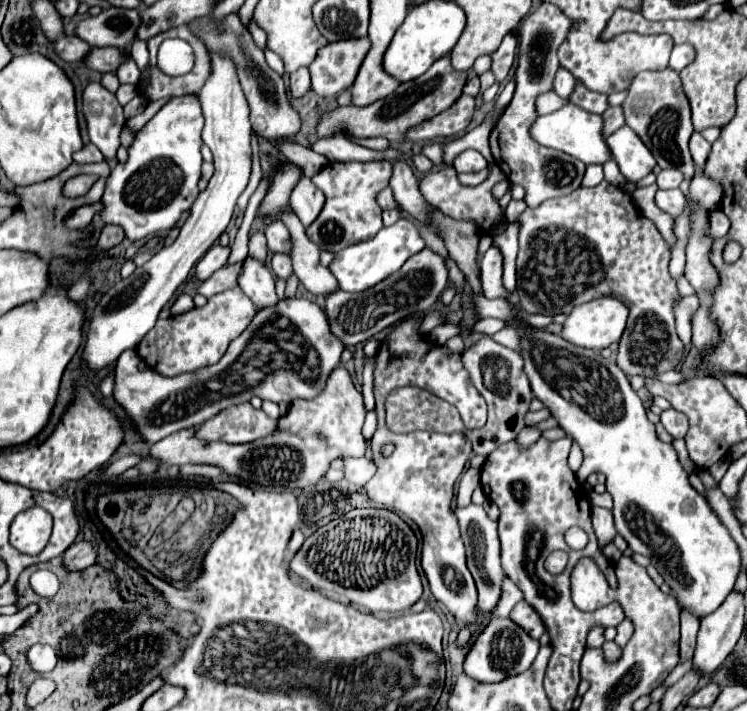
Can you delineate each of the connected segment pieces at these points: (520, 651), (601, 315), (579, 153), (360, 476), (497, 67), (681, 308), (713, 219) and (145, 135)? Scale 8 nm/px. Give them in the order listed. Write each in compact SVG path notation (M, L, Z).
M493 616L473 642L471 650L467 652L463 670L479 682L501 682L507 676L525 672L533 664L537 652L539 652L539 640L527 636L527 632L523 632L523 628L519 628L519 624L515 624L513 620Z
M613 296L591 300L591 302L585 302L581 306L575 306L571 310L571 314L567 314L567 318L563 322L561 338L565 338L567 342L571 342L575 346L581 346L581 348L603 350L609 344L619 342L619 338L625 330L625 324L627 324L627 316L629 316L629 310L621 304L621 300L615 300Z
M567 102L563 108L555 110L551 114L539 116L531 124L529 134L537 144L571 154L571 156L583 160L585 164L605 164L607 160L611 160L611 154L609 154L609 148L601 136L601 128L603 128L603 118L599 114L591 114L583 108Z
M343 456L340 458L345 464L345 478L353 484L363 486L373 474L375 474L375 464L371 462L371 458L349 458Z
M511 32L511 34L507 34L507 36L503 38L503 42L501 42L501 46L495 50L495 54L491 54L491 56L493 56L493 66L491 66L491 70L493 70L493 74L495 74L495 78L497 78L499 82L505 82L505 78L507 78L511 66L513 66L515 46L517 46L517 38L515 38L515 34Z
M679 296L675 302L675 326L683 344L691 344L691 314L699 308L697 296Z
M713 210L709 214L709 222L707 222L707 228L705 228L705 236L709 236L711 240L717 240L717 238L727 236L728 231L729 218L721 210Z
M179 96L173 98L171 102L167 102L135 136L131 148L129 148L129 158L125 164L117 164L109 178L107 178L107 186L105 186L105 194L103 194L103 220L107 224L119 224L125 230L125 236L133 242L143 240L151 234L157 232L165 232L171 230L179 218L191 210L191 204L195 202L195 196L199 196L199 188L197 182L201 178L201 164L203 164L203 156L201 156L201 132L203 129L203 114L201 104L197 100L197 96Z

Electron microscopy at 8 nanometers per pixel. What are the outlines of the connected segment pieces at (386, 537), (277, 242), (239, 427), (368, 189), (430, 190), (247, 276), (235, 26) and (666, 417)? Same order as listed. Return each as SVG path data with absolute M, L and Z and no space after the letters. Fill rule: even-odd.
M355 508L315 530L291 558L289 570L305 580L311 588L321 590L331 598L347 598L369 612L401 612L411 608L423 592L423 584L415 568L415 556L417 538L395 512L383 508Z
M271 220L265 228L265 238L267 238L267 246L269 250L275 252L291 252L291 238L289 238L289 230L283 226L281 220Z
M245 402L239 406L231 406L223 412L219 412L215 418L203 422L197 436L203 440L225 440L229 444L247 444L247 442L259 440L263 436L269 436L271 432L275 432L275 428L277 428L277 420L269 418L263 410L255 410L249 402Z
M373 160L373 162L329 162L319 174L311 180L323 190L325 206L317 220L307 228L307 236L321 248L329 252L339 252L351 244L371 240L381 228L381 208L375 200L377 192L389 186L391 162Z
M495 164L495 166L489 168L489 176L487 176L485 182L481 182L481 186L463 186L463 184L459 184L459 180L457 180L455 168L453 168L453 166L445 166L445 168L439 170L439 172L427 174L427 176L423 178L423 182L421 182L421 190L423 190L423 196L425 196L431 204L435 204L443 214L447 214L447 216L451 216L451 218L455 218L455 220L475 220L477 226L479 226L479 230L481 230L483 234L487 234L487 232L491 230L491 226L497 224L497 222L501 222L503 216L505 216L505 210L503 210L503 208L499 206L499 202L491 196L491 188L493 188L497 182L501 182L501 180L505 180L505 174L503 174L501 168Z
M253 256L243 260L243 272L239 272L239 288L257 308L271 306L279 300L275 294L275 276L261 260Z
M231 14L227 20L225 20L225 32L217 34L215 32L215 26L207 20L207 18L197 18L189 24L189 30L203 38L203 42L207 46L211 46L213 50L217 52L225 52L229 54L233 60L235 60L235 66L237 66L237 74L239 74L239 82L241 82L241 88L245 92L245 98L249 102L249 110L251 110L251 126L255 130L255 134L275 142L275 140L283 140L283 138L291 138L295 136L299 130L301 130L301 118L299 118L299 112L291 106L289 98L287 98L287 90L285 90L285 84L283 84L283 78L273 72L267 62L265 62L265 56L263 52L255 46L251 34L241 26L239 22L239 16L237 14Z
M665 410L661 414L661 422L673 438L685 438L687 434L687 418L677 410Z

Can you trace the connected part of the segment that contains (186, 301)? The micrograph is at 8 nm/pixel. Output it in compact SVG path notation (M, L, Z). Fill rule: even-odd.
M181 294L172 305L170 312L172 316L183 314L194 308L193 298L187 294Z

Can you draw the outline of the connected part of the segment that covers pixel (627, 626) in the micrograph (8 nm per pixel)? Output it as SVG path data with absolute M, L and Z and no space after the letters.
M625 618L618 626L617 626L617 635L615 637L615 642L623 648L625 644L627 644L628 640L633 634L634 627L630 619Z

